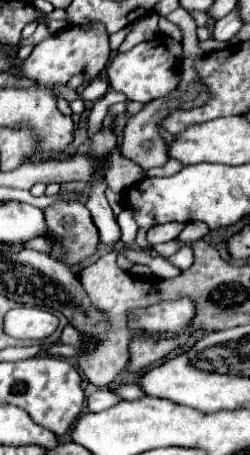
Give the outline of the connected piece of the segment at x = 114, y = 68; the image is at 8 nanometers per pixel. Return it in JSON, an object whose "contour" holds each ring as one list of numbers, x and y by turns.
{"contour":[[157,34,153,40,141,42,127,52,115,52,105,72,111,90,125,94,127,100,137,100,147,104,151,100,165,98,179,88,181,64,183,64,181,42,167,34]]}

